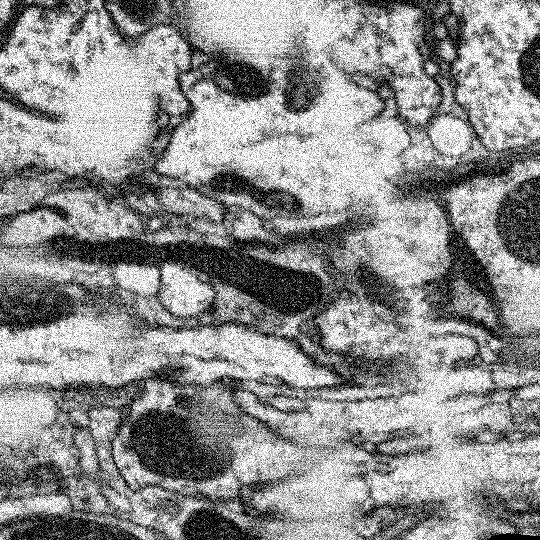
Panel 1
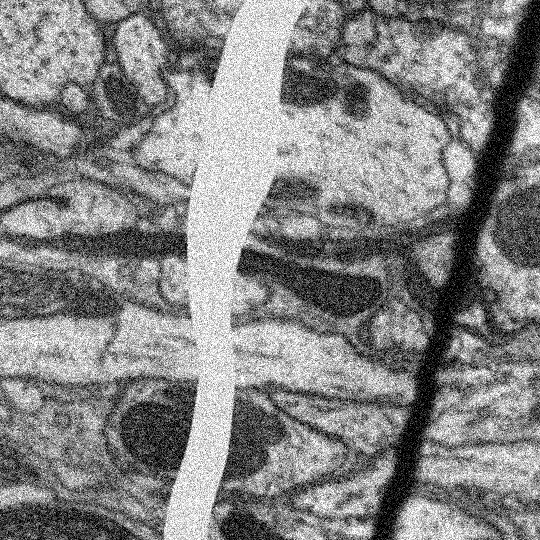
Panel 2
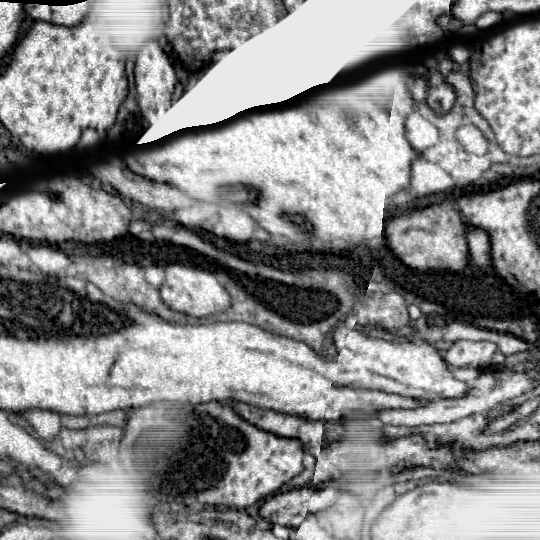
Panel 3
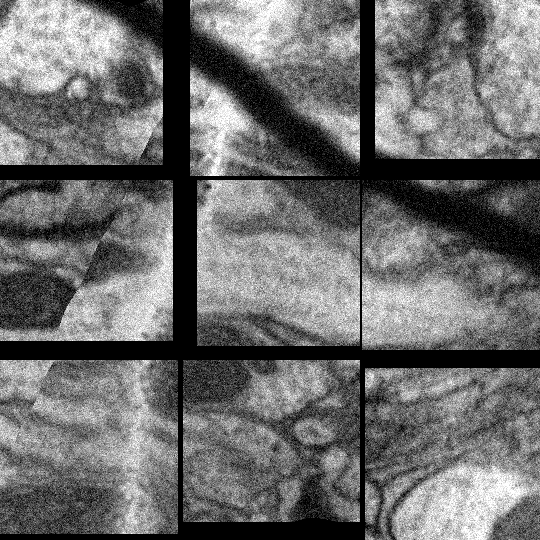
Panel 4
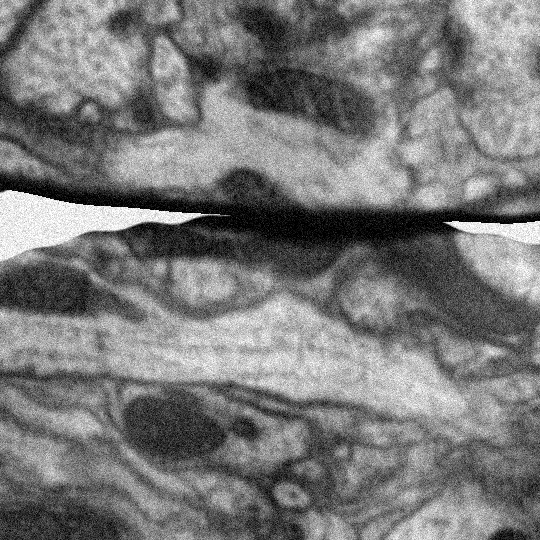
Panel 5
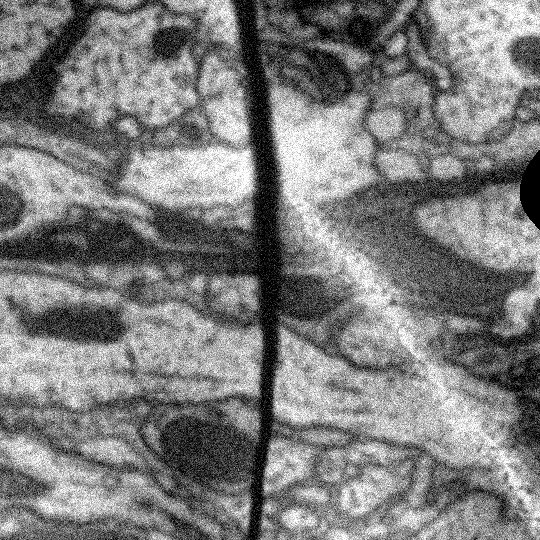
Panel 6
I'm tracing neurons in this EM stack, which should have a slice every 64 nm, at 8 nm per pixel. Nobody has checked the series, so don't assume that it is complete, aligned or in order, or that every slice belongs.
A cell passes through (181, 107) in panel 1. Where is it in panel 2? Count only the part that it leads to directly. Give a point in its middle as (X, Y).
(141, 50)

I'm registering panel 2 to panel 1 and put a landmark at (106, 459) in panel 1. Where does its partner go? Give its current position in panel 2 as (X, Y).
(97, 450)

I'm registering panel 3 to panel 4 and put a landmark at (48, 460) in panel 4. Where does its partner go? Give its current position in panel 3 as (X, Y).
(54, 522)

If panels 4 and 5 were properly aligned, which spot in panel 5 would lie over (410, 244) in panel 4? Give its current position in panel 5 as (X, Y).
(379, 299)

